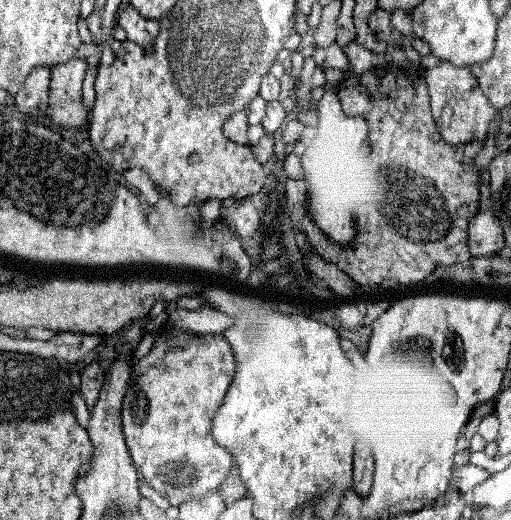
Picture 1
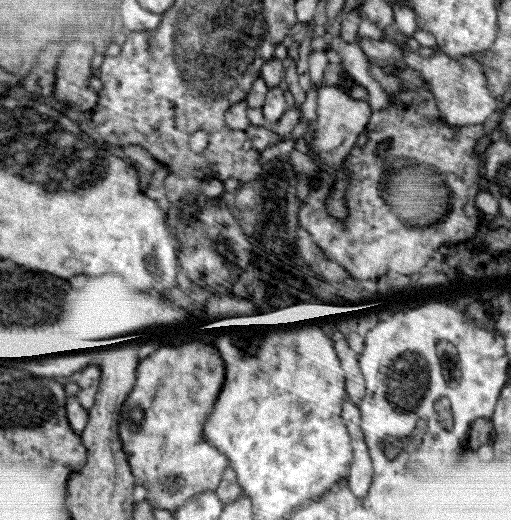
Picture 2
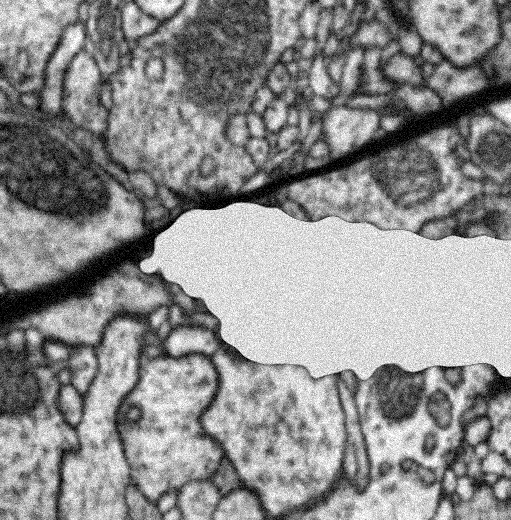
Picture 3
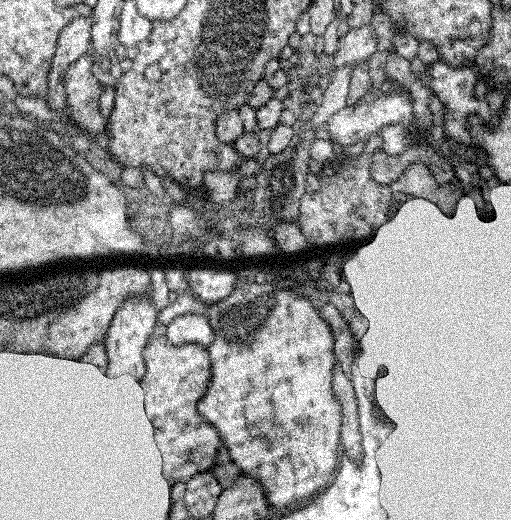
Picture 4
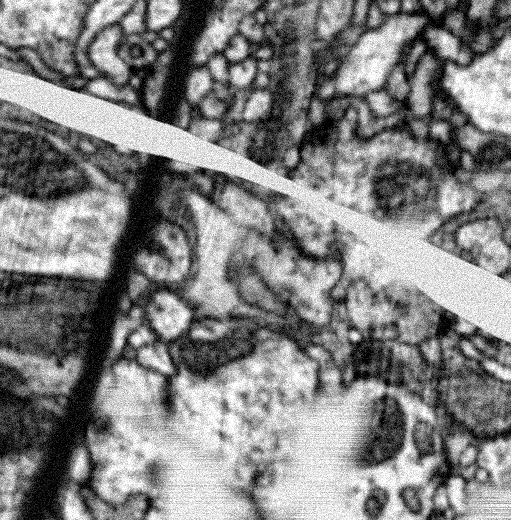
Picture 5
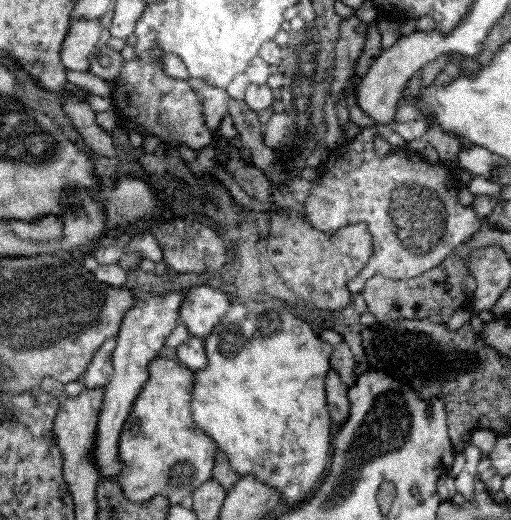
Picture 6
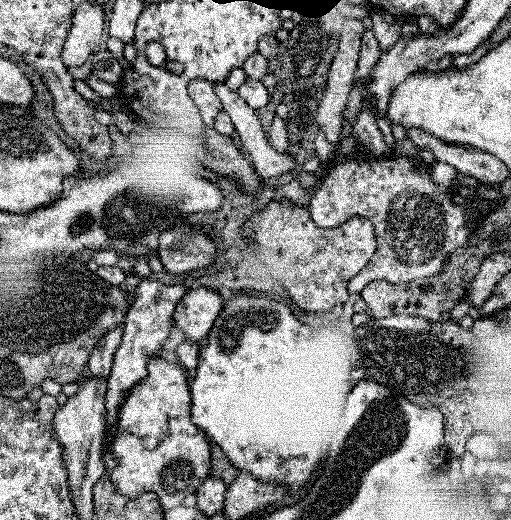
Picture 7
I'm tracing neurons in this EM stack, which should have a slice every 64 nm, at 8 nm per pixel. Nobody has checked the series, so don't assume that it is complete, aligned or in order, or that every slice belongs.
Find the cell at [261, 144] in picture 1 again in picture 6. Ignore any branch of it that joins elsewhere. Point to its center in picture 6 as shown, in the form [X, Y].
[227, 130]

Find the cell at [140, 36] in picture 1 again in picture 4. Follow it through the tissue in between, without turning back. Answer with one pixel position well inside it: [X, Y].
[133, 28]

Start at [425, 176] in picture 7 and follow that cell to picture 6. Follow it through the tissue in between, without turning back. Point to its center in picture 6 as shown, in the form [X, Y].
[412, 207]

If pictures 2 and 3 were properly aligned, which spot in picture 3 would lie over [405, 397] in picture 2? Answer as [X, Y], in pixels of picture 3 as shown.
[403, 394]

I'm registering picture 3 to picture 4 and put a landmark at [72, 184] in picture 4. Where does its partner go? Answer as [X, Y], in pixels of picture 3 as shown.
[79, 186]

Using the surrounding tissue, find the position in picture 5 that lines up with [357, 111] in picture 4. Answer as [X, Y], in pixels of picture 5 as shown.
[339, 70]

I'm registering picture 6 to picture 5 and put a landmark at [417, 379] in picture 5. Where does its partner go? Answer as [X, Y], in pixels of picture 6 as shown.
[435, 363]

